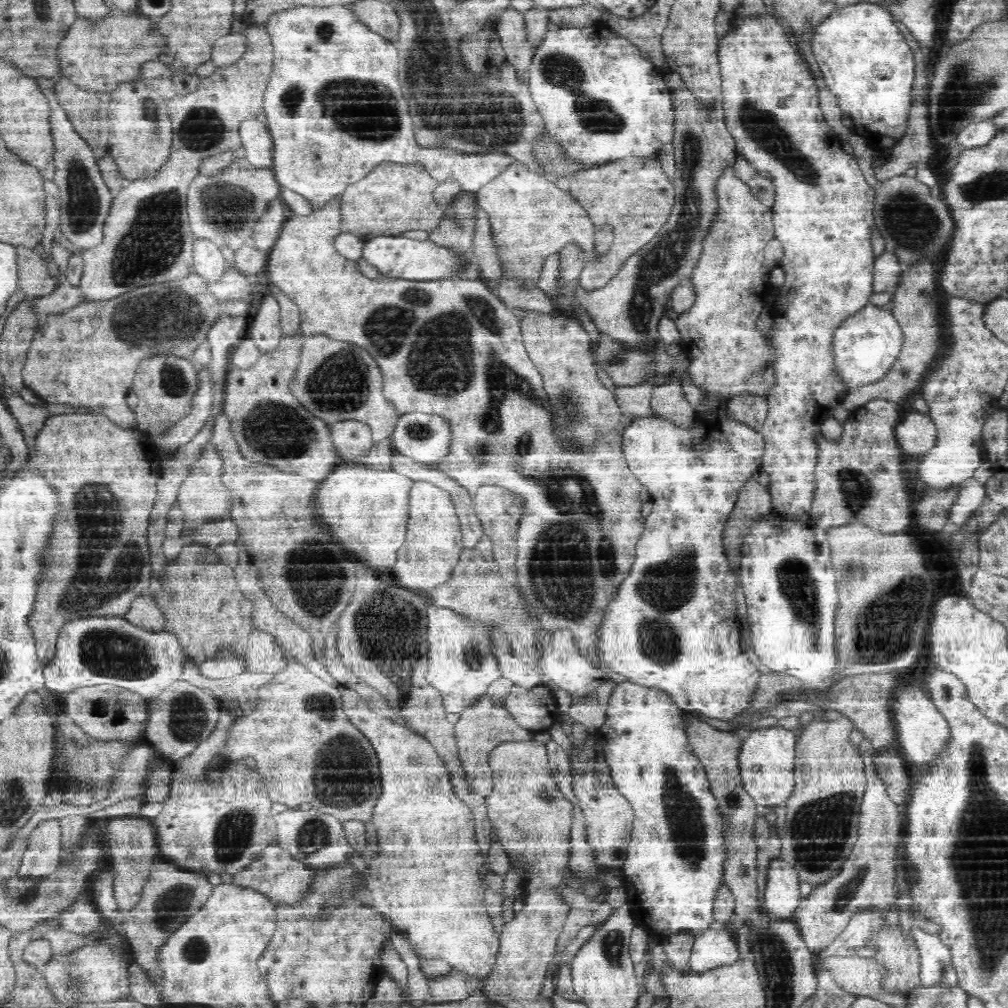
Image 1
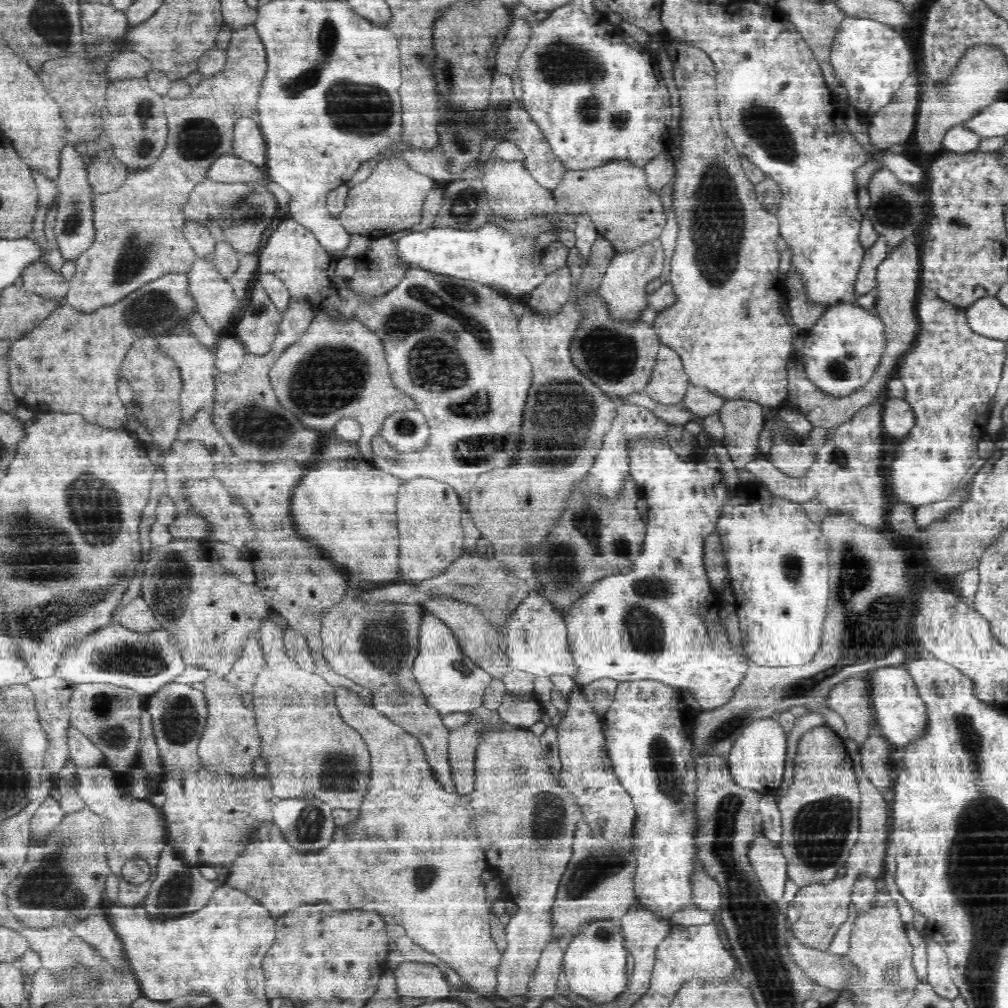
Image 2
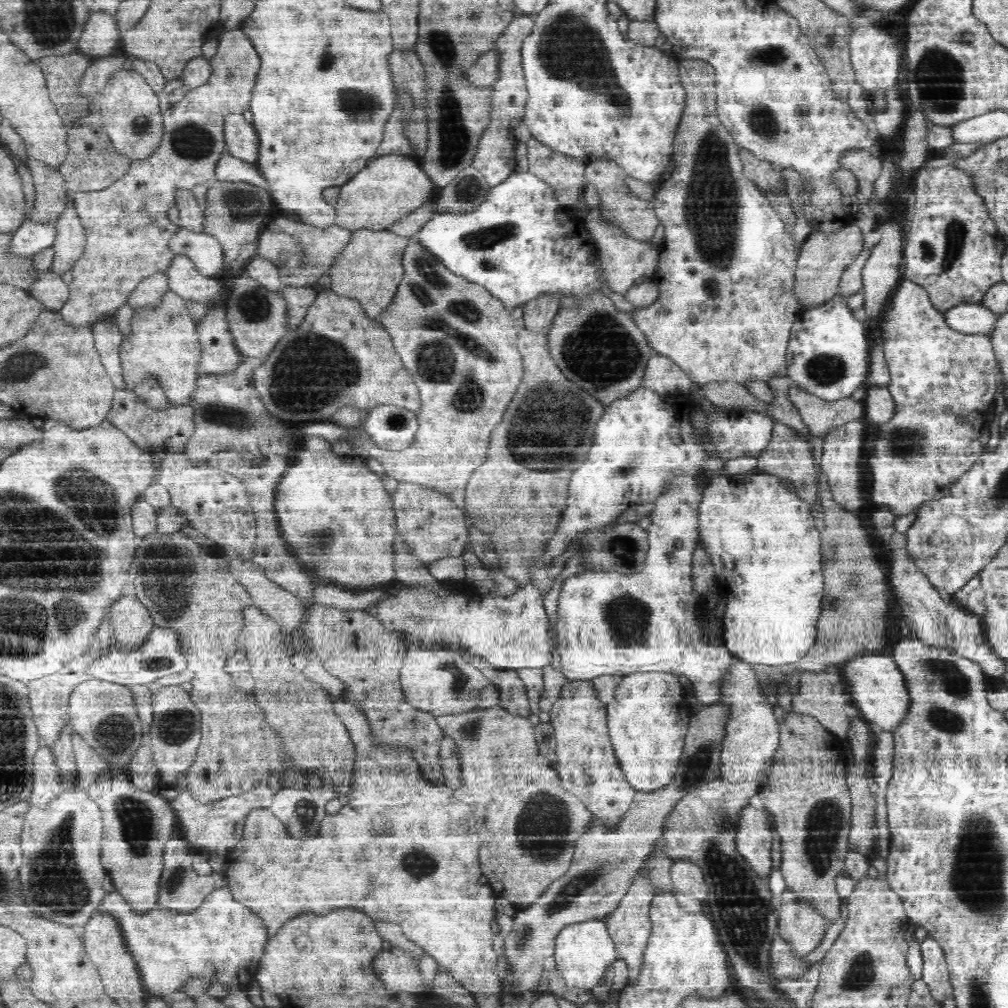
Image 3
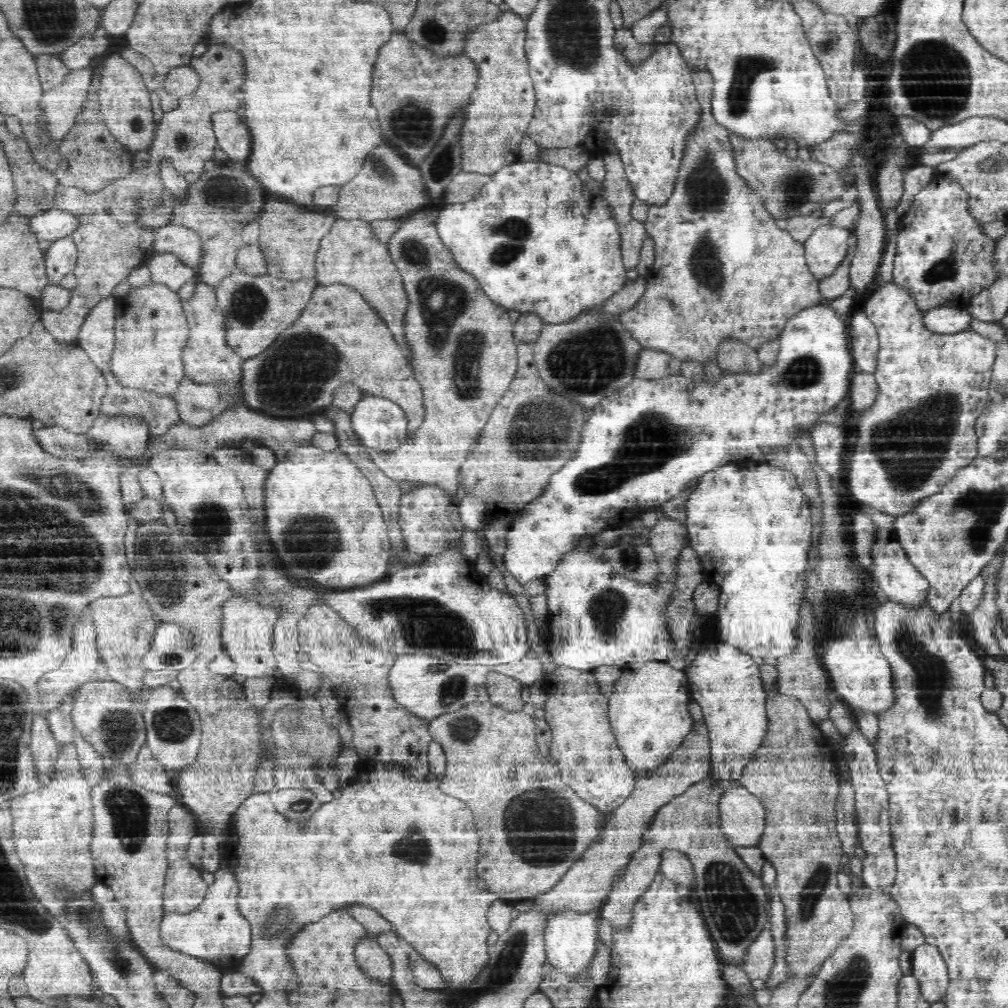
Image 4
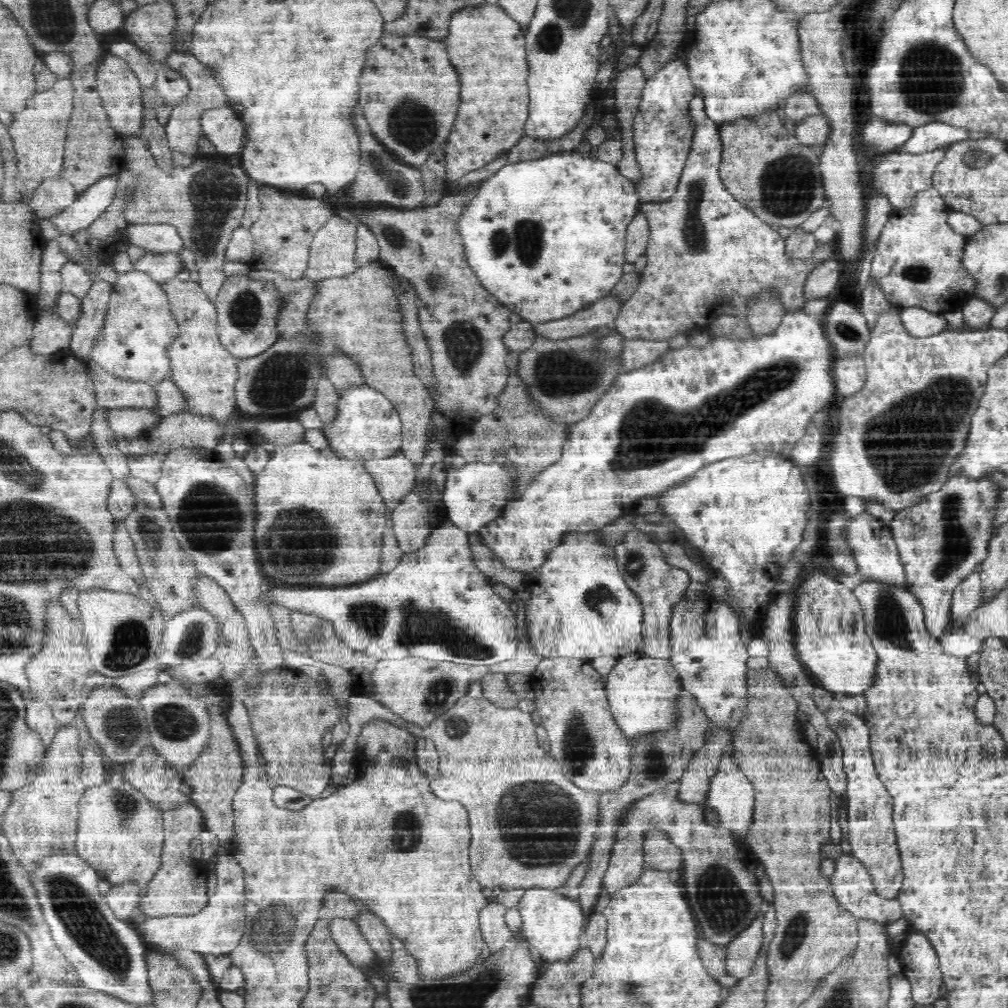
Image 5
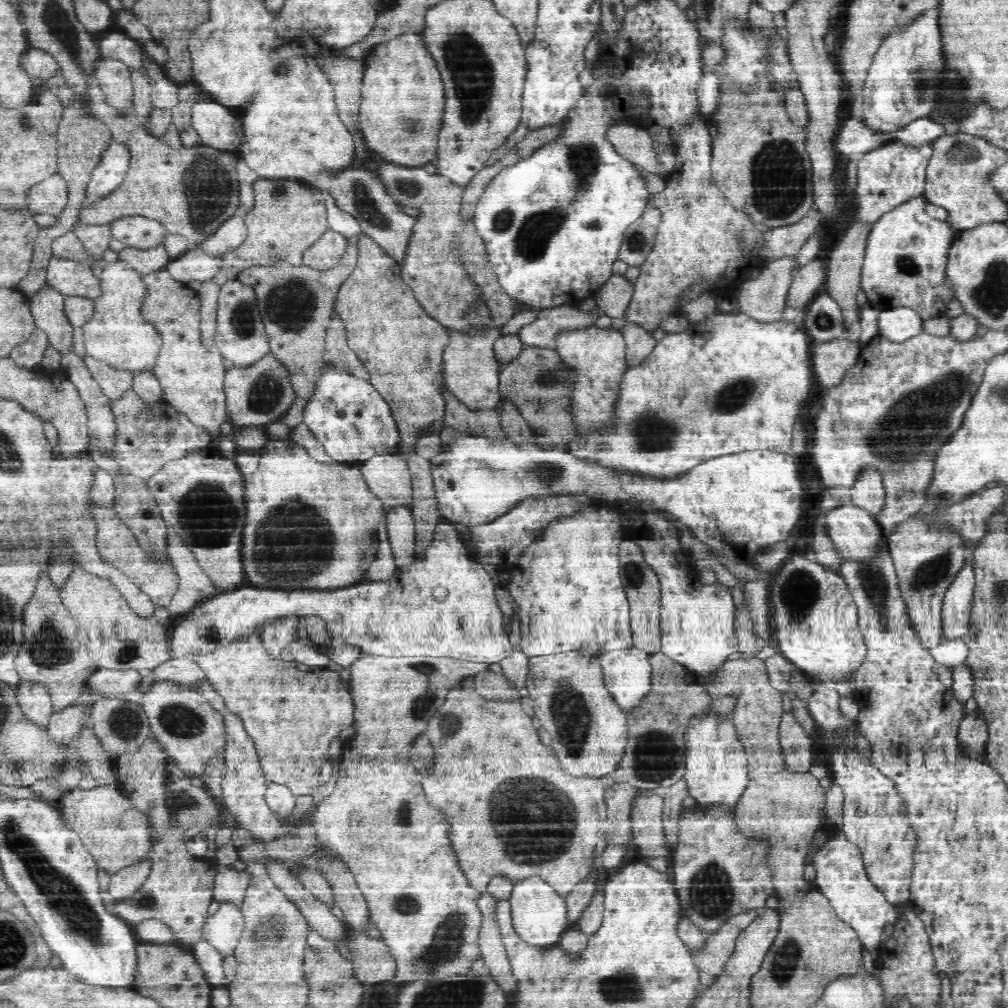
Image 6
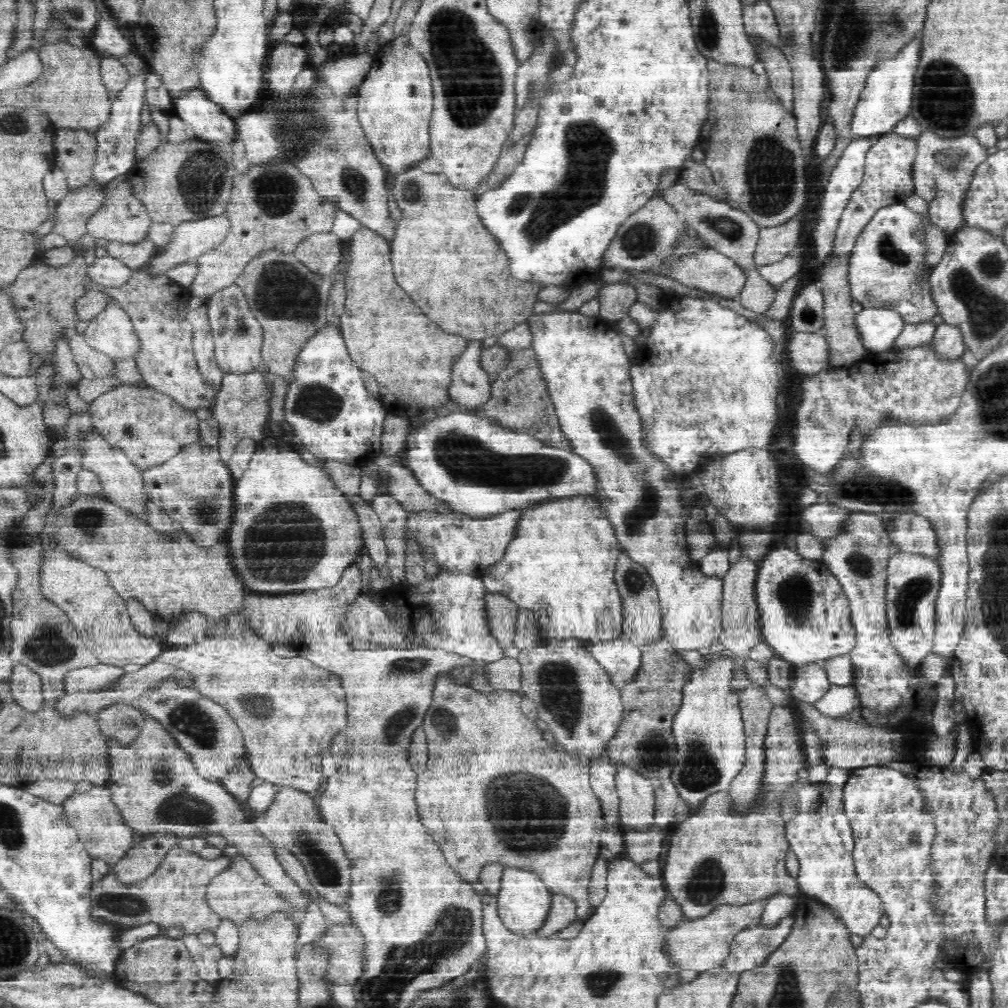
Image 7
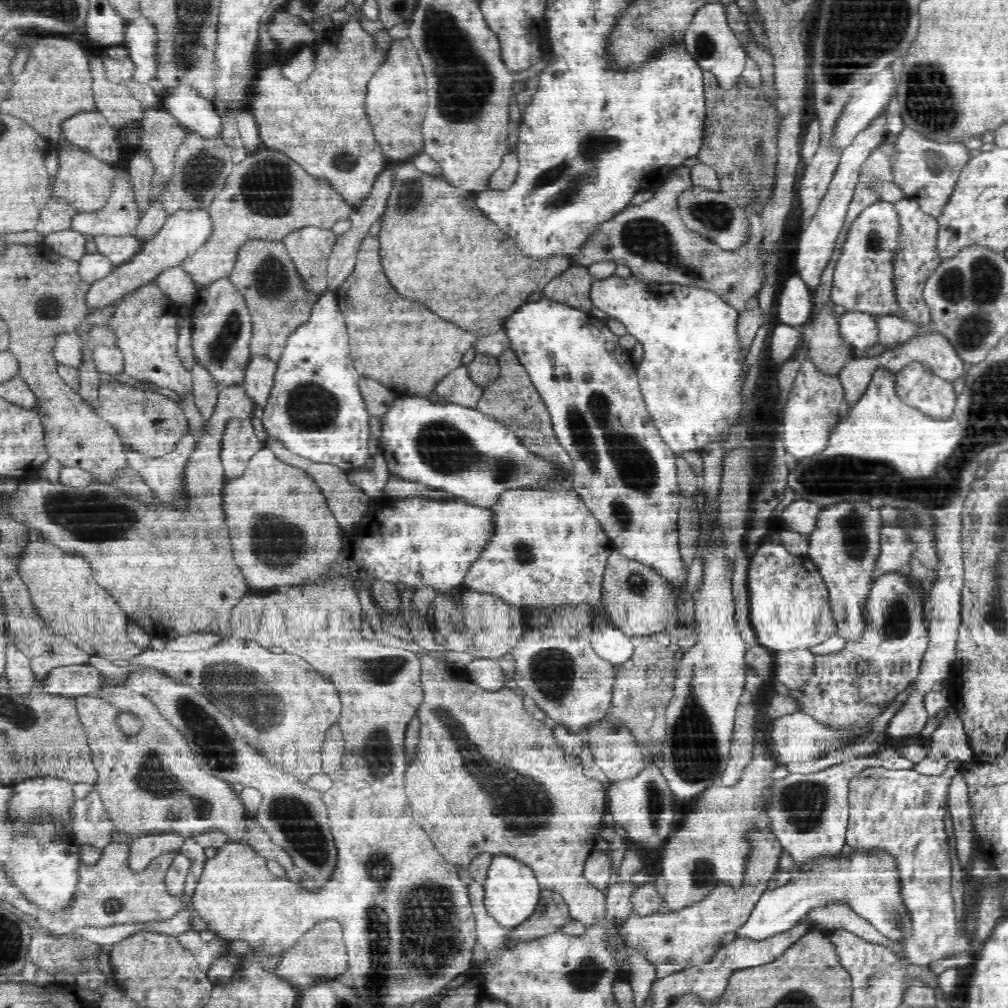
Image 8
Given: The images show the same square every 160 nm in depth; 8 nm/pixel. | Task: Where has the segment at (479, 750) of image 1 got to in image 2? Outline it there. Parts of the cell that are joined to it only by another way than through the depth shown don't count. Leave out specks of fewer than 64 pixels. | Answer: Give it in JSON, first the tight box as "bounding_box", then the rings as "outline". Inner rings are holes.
{"bounding_box":[449,706,514,795],"outline":[[[476,706],[466,712],[469,718],[450,731],[449,756],[452,776],[456,781],[456,790],[468,795],[476,788],[476,760],[478,749],[492,731],[514,729],[498,714],[498,710],[488,710],[485,706]]]}

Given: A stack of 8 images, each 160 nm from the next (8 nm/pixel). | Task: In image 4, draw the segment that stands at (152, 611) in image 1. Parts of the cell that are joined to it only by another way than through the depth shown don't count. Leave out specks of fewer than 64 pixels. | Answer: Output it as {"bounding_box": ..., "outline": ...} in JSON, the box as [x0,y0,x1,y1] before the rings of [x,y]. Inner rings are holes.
{"bounding_box":[89,590,158,693],"outline":[[[132,590],[119,597],[108,597],[96,601],[89,608],[89,616],[98,632],[98,652],[106,662],[112,680],[124,684],[124,687],[128,688],[130,692],[142,690],[143,693],[147,693],[148,690],[144,687],[144,674],[140,674],[140,670],[136,670],[136,662],[140,662],[142,654],[152,647],[158,626],[148,603],[140,598],[138,592]]]}

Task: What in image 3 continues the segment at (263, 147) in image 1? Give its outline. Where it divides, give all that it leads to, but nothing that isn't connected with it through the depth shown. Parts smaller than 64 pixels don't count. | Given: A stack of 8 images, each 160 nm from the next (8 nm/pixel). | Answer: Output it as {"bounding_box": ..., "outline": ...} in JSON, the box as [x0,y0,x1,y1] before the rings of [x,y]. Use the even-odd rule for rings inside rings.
{"bounding_box":[224,114,260,164],"outline":[[[231,114],[227,116],[224,130],[227,148],[231,156],[252,164],[259,161],[260,140],[258,140],[254,126],[244,120],[244,115]]]}

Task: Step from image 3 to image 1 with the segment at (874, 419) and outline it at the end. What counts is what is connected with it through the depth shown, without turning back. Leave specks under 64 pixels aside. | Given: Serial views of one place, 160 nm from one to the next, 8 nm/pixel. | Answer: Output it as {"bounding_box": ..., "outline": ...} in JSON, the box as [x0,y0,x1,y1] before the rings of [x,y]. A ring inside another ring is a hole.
{"bounding_box":[898,411,939,458],"outline":[[[914,411],[904,416],[902,425],[898,428],[898,441],[906,455],[923,458],[937,447],[939,428],[937,424],[923,414]]]}

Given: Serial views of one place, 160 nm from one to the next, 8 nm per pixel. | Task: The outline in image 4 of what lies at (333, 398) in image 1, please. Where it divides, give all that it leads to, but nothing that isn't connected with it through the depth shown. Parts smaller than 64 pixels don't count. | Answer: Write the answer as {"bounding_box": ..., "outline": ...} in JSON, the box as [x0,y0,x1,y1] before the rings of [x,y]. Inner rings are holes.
{"bounding_box":[240,286,424,432],"outline":[[[319,286],[316,292],[311,296],[310,302],[303,309],[302,314],[292,326],[283,330],[281,336],[262,354],[259,354],[258,357],[245,359],[243,361],[243,375],[240,380],[243,389],[243,397],[246,398],[248,408],[257,413],[266,414],[266,416],[272,418],[292,418],[292,420],[298,420],[298,418],[310,418],[310,416],[315,418],[316,416],[324,414],[324,412],[332,406],[336,392],[339,392],[342,388],[346,388],[348,385],[352,385],[353,388],[356,388],[357,392],[360,392],[362,398],[380,397],[399,404],[407,414],[410,432],[416,431],[422,420],[424,420],[423,392],[418,381],[414,378],[408,357],[405,356],[403,352],[400,354],[400,346],[398,346],[396,340],[392,340],[392,338],[394,338],[394,336],[390,334],[390,329],[386,328],[385,322],[380,320],[380,317],[376,316],[376,313],[368,307],[368,304],[364,301],[364,297],[360,296],[360,293],[356,293],[354,290],[344,286]]]}

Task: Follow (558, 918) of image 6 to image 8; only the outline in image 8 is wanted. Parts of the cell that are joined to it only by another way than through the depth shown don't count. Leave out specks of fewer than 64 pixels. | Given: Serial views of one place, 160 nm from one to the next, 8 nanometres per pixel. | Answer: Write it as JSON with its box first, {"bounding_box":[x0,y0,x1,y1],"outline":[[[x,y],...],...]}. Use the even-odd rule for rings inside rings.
{"bounding_box":[483,857,542,929],"outline":[[[510,857],[492,858],[483,887],[487,895],[486,911],[506,928],[515,929],[517,926],[523,925],[535,914],[536,908],[539,906],[542,888],[535,872],[516,859]]]}

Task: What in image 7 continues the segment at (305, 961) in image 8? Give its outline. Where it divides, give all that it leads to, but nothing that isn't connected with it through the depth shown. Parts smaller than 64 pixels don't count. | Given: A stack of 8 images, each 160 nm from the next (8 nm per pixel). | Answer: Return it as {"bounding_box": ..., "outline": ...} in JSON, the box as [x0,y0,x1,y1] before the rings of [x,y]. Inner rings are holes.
{"bounding_box":[317,924,367,985],"outline":[[[355,924],[332,925],[325,937],[317,942],[331,947],[332,982],[355,985],[364,976],[367,942],[364,933]]]}

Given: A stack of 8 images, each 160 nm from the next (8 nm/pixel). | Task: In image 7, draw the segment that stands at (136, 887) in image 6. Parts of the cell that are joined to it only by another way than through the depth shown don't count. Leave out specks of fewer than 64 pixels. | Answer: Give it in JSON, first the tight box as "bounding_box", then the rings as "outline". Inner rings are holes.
{"bounding_box":[111,835,178,886],"outline":[[[173,835],[147,836],[122,861],[111,867],[111,874],[122,886],[146,880],[158,868],[163,856],[178,844]]]}

